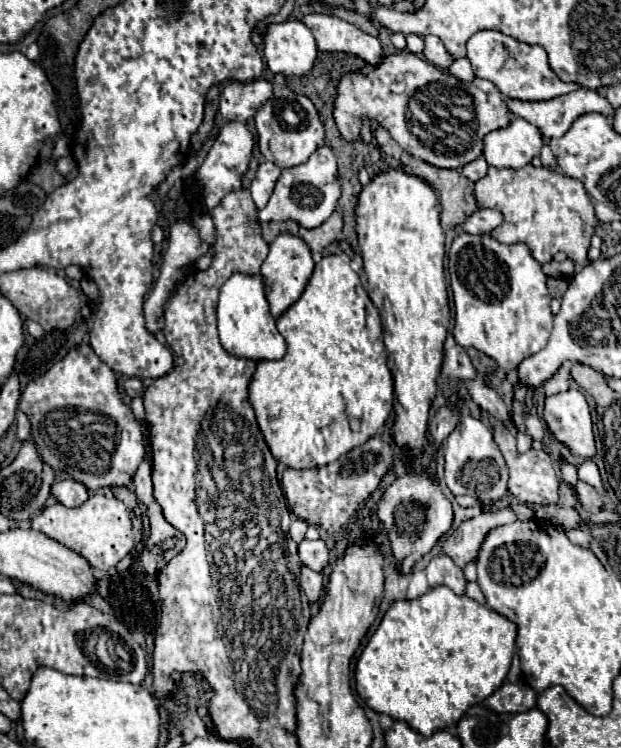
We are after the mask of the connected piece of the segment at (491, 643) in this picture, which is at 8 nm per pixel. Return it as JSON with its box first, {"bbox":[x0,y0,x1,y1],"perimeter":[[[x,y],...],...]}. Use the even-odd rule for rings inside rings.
{"bbox":[356,586,516,732],"perimeter":[[[434,586],[414,600],[396,600],[368,640],[356,662],[356,692],[378,714],[414,724],[418,732],[454,726],[468,706],[480,704],[504,682],[516,644],[516,624],[506,616],[478,604],[466,594],[458,596],[446,586]]]}

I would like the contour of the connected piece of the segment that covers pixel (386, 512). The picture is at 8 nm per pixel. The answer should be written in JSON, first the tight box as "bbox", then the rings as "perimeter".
{"bbox":[374,474,452,572],"perimeter":[[[412,474],[400,476],[374,506],[378,520],[388,532],[392,554],[398,560],[398,568],[402,572],[410,572],[410,568],[432,550],[436,540],[448,532],[452,524],[452,504],[444,498],[438,482],[428,474]]]}

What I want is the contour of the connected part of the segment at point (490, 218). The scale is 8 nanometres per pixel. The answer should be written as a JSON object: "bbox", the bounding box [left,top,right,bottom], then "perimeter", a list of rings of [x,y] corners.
{"bbox":[456,208,502,234],"perimeter":[[[478,208],[472,216],[468,216],[462,224],[456,224],[456,232],[468,232],[468,234],[490,234],[498,224],[502,224],[502,214],[488,210],[488,208]]]}

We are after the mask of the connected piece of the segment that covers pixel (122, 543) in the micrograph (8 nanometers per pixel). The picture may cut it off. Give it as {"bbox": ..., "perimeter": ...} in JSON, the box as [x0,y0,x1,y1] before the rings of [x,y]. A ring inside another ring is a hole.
{"bbox":[32,494,134,570],"perimeter":[[[92,494],[82,506],[66,508],[62,504],[46,506],[38,516],[32,518],[32,528],[44,532],[56,542],[80,552],[88,558],[92,568],[110,570],[134,548],[134,534],[128,508],[114,496]]]}

